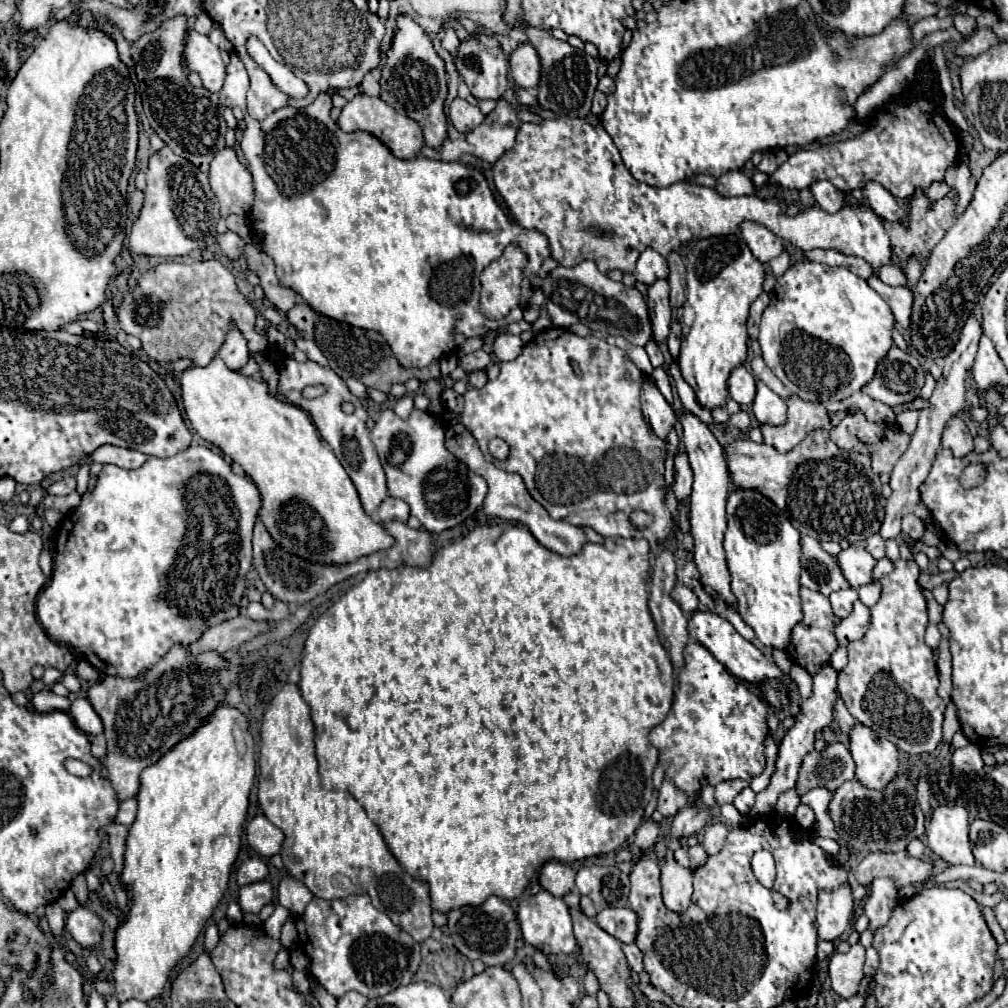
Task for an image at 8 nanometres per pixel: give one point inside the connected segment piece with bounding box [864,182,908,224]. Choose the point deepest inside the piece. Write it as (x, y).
(885, 205)

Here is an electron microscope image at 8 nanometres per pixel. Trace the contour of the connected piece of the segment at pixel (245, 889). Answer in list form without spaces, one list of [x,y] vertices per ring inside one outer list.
[[[260,880],[260,882],[252,882],[240,888],[240,898],[238,904],[244,912],[252,912],[258,914],[262,910],[262,906],[270,904],[274,896],[272,884],[268,880]]]

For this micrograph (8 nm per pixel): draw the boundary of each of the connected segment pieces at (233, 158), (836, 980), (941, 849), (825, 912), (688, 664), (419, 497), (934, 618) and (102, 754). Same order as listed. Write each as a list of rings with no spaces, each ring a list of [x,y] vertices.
[[[234,146],[222,148],[210,162],[210,186],[222,214],[246,214],[252,204],[252,176],[238,162]]]
[[[856,942],[846,954],[834,954],[830,958],[830,980],[836,994],[856,994],[858,984],[864,978],[864,946]]]
[[[938,806],[930,816],[926,840],[930,852],[946,864],[974,866],[968,842],[968,812],[962,806]]]
[[[844,884],[830,894],[822,892],[816,914],[818,942],[838,940],[848,930],[852,912],[854,912],[854,900],[850,894],[850,884]]]
[[[690,640],[684,650],[684,666],[676,674],[674,704],[662,724],[652,728],[650,742],[658,748],[658,764],[664,766],[664,776],[682,790],[690,802],[698,800],[702,782],[716,786],[730,778],[752,780],[764,770],[764,740],[768,736],[768,702],[750,686],[738,682],[700,642]]]
[[[388,408],[376,420],[370,438],[388,478],[388,494],[404,500],[412,516],[416,516],[428,532],[438,534],[454,528],[480,508],[488,492],[484,478],[468,472],[468,468],[444,448],[444,430],[430,412],[412,410],[410,418],[402,420]]]
[[[922,590],[922,592],[926,596],[926,600],[928,600],[928,616],[930,616],[930,622],[932,624],[938,624],[940,618],[942,618],[942,606],[934,600],[932,592],[928,592],[928,590]]]
[[[100,734],[100,736],[96,736],[96,738],[92,740],[92,754],[98,756],[100,760],[106,758],[106,754],[108,754],[108,746],[106,746],[106,736],[104,736],[104,734]]]

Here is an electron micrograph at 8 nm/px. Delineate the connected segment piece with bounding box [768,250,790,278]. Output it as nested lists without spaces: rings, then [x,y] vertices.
[[[784,250],[776,260],[770,260],[770,262],[768,262],[768,266],[770,266],[772,274],[774,274],[776,278],[780,278],[780,276],[788,270],[788,266],[790,266],[790,256],[788,256],[788,252]]]

